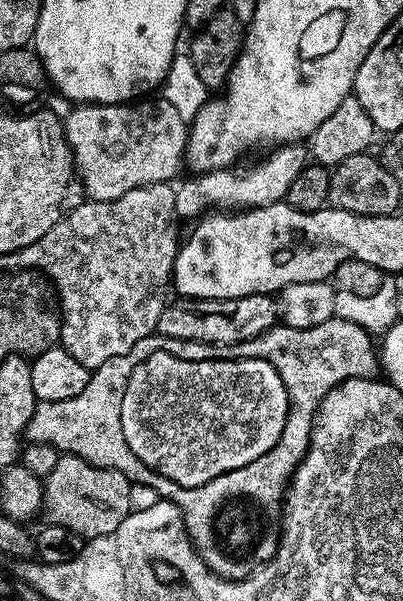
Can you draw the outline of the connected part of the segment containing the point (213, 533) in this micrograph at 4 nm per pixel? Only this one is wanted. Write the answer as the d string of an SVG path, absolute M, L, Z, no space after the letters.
M284 324L270 325L268 330L261 334L261 342L253 339L239 342L235 346L209 346L205 342L191 342L184 347L183 354L186 358L194 360L212 360L215 358L260 358L273 364L274 368L281 366L279 376L285 374L283 384L287 392L293 390L293 396L289 399L289 415L285 421L285 427L281 433L281 439L275 444L275 448L259 456L261 462L257 466L247 464L243 468L229 470L225 474L215 476L207 484L203 484L205 490L198 486L190 490L181 488L176 491L177 495L171 498L176 509L184 515L185 531L189 533L189 541L197 538L193 549L200 558L209 558L206 564L210 570L217 566L221 570L218 577L224 579L227 574L241 574L248 577L252 570L249 568L249 538L253 538L253 526L249 526L249 510L253 510L253 522L257 522L257 510L261 510L261 502L282 501L282 496L277 493L277 486L281 486L281 478L290 481L295 474L295 464L291 460L300 461L309 449L309 434L313 430L313 418L317 409L313 402L320 405L328 392L325 386L334 382L337 386L350 378L350 373L341 373L341 356L335 352L332 354L337 342L331 338L325 340L324 332L317 326L302 330L300 334L293 334L295 328Z

